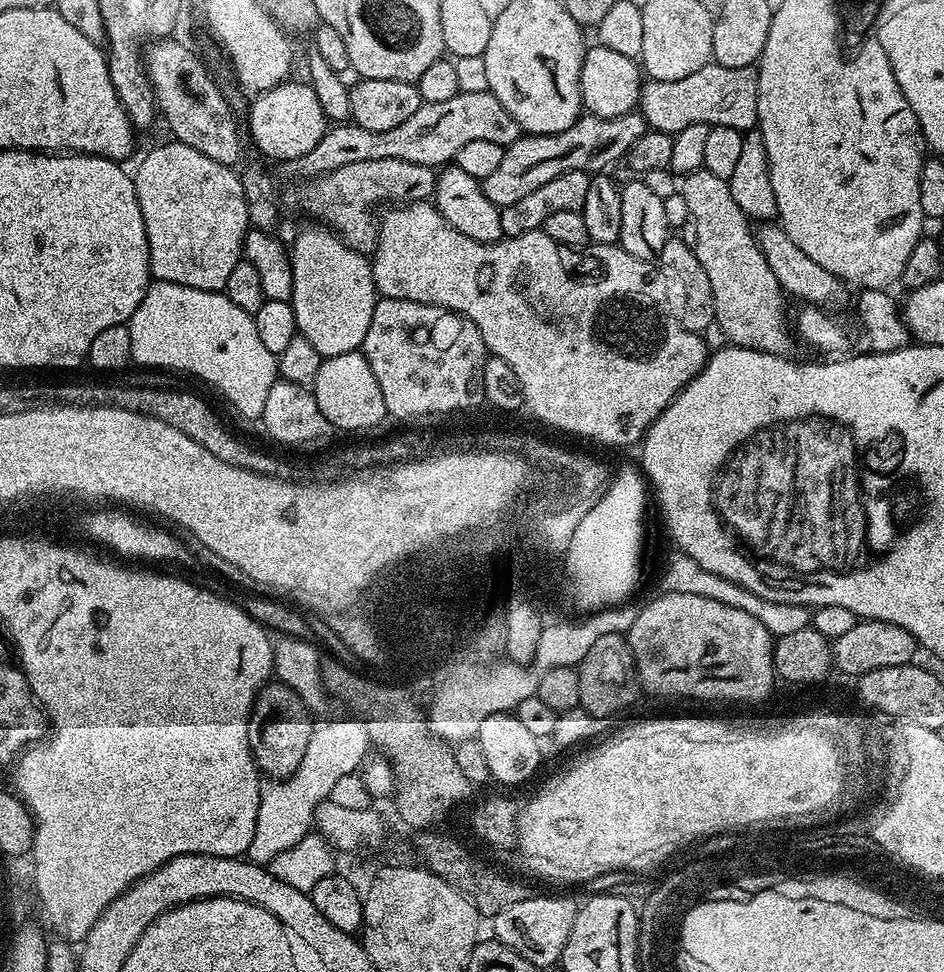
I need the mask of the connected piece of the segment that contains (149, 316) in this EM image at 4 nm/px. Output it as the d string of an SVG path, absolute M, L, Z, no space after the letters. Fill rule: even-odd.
M165 280L149 283L127 326L135 363L193 372L213 384L242 415L263 417L266 394L278 378L277 353L266 350L258 339L253 313L234 306L223 292L194 290Z

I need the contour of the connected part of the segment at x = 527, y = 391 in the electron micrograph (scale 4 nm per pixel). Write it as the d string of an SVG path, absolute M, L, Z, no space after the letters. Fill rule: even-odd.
M432 202L392 206L385 212L388 213L384 217L379 217L376 251L370 256L377 293L381 297L389 296L449 308L451 312L459 312L465 320L474 322L482 334L485 349L491 355L502 358L502 362L506 362L506 366L514 370L514 378L518 378L526 408L542 423L549 424L560 432L573 432L576 436L585 436L600 444L639 445L648 427L664 413L668 403L704 369L704 363L710 355L709 345L701 333L686 330L686 326L682 326L678 318L674 318L666 294L666 278L662 278L655 263L634 258L634 254L615 244L589 243L586 248L567 248L554 242L554 238L550 238L543 230L501 238L493 244L480 244L474 238L466 238L466 234L454 230L454 226L444 221Z

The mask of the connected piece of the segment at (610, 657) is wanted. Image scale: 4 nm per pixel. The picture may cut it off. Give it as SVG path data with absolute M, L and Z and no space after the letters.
M604 634L598 638L576 669L579 674L580 707L601 720L606 720L608 716L632 705L637 700L639 692L642 692L635 660L627 639L622 634Z

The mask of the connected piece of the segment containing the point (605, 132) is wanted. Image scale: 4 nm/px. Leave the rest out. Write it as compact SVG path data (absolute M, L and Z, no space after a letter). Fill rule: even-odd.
M637 110L618 118L598 118L584 114L574 122L574 126L566 126L566 130L558 134L521 134L516 141L505 147L502 163L482 181L486 198L502 209L526 198L526 194L558 178L558 174L603 173L615 160L623 161L627 157L630 146L642 138L645 130L644 116Z

